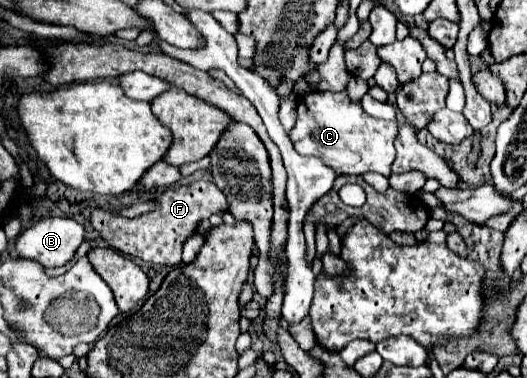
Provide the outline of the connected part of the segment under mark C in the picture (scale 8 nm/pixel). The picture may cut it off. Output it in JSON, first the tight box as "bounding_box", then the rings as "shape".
{"bounding_box":[291,93,395,177],"shape":[[[309,93],[299,99],[305,105],[305,113],[297,113],[297,123],[291,131],[291,141],[299,155],[323,157],[339,175],[361,175],[365,171],[377,171],[385,177],[391,175],[391,163],[395,157],[395,121],[383,121],[367,115],[359,103],[353,103],[347,93]]]}

